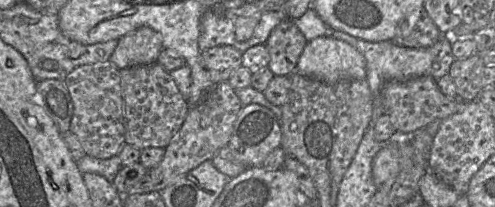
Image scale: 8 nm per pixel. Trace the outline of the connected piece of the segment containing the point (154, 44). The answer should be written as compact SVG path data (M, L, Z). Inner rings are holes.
M140 27L118 40L109 61L119 70L157 62L163 50L162 35L150 27Z

